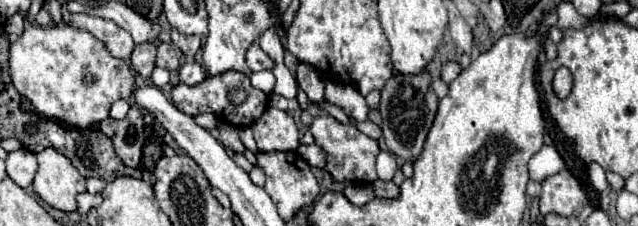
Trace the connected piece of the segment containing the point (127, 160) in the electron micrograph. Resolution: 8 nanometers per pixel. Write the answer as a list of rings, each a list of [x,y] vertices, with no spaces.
[[[132,106],[124,120],[102,120],[100,130],[112,138],[116,154],[128,168],[136,168],[140,164],[144,146],[144,114],[138,106]]]

